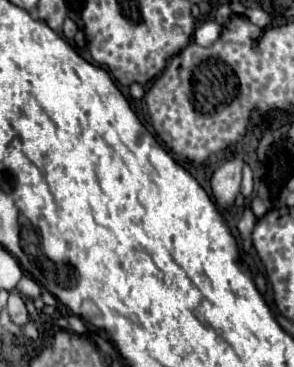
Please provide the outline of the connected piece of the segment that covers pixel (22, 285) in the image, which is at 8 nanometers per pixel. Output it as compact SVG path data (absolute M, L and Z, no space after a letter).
M24 274L20 278L16 288L18 288L18 294L22 300L34 300L34 298L40 298L40 294L42 294L42 286L36 280L32 280L28 274Z

